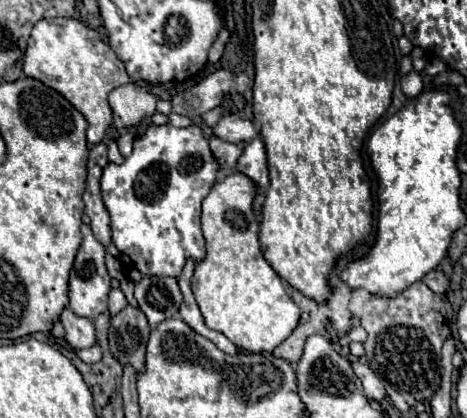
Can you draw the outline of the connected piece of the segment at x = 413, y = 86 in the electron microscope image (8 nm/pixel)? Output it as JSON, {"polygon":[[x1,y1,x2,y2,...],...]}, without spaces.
{"polygon":[[411,71,409,75,405,75,405,77,401,79,401,89,403,89,403,93,405,93,409,99,411,99,411,97,417,97,417,95,423,91,421,75,415,73,415,71]]}

